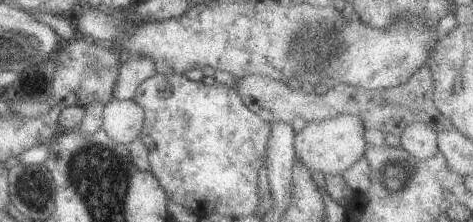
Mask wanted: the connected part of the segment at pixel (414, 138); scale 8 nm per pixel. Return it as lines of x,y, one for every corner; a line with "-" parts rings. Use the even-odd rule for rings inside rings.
408,123
397,129
396,132
400,139
398,147
417,160
426,159
437,152
437,133
425,123

